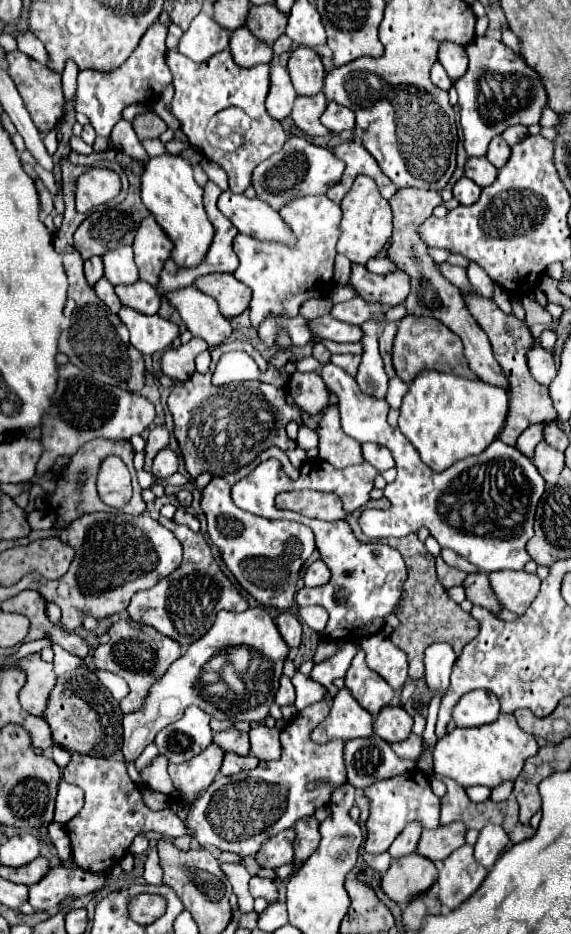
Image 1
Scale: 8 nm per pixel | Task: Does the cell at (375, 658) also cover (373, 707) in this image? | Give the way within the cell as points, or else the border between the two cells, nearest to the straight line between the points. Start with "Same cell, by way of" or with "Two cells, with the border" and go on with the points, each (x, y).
Two cells, with the border (367, 665), (372, 671), (378, 673), (381, 677), (383, 677), (383, 679), (385, 679), (385, 681), (394, 689), (394, 692)

